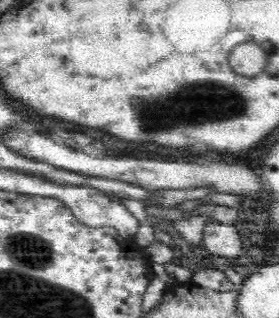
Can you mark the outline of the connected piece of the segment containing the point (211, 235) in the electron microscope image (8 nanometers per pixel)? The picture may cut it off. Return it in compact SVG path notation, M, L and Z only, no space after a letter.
M215 219L205 220L201 244L211 255L227 259L235 259L242 254L242 242L234 226Z

